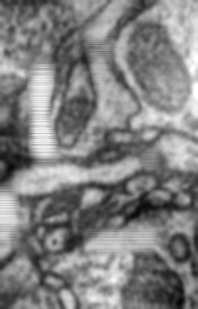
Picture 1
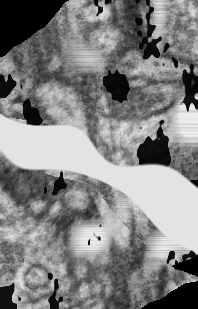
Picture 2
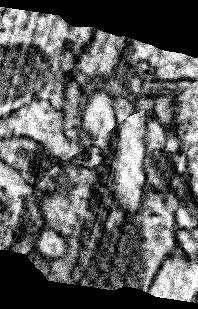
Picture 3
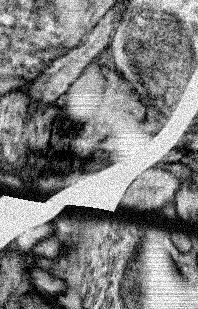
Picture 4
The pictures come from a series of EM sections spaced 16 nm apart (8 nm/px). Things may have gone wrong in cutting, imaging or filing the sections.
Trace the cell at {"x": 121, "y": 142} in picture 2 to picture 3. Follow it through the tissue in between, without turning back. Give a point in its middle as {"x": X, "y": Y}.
{"x": 38, "y": 120}

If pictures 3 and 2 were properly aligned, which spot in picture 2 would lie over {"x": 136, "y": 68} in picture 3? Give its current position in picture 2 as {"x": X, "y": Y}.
{"x": 104, "y": 300}

